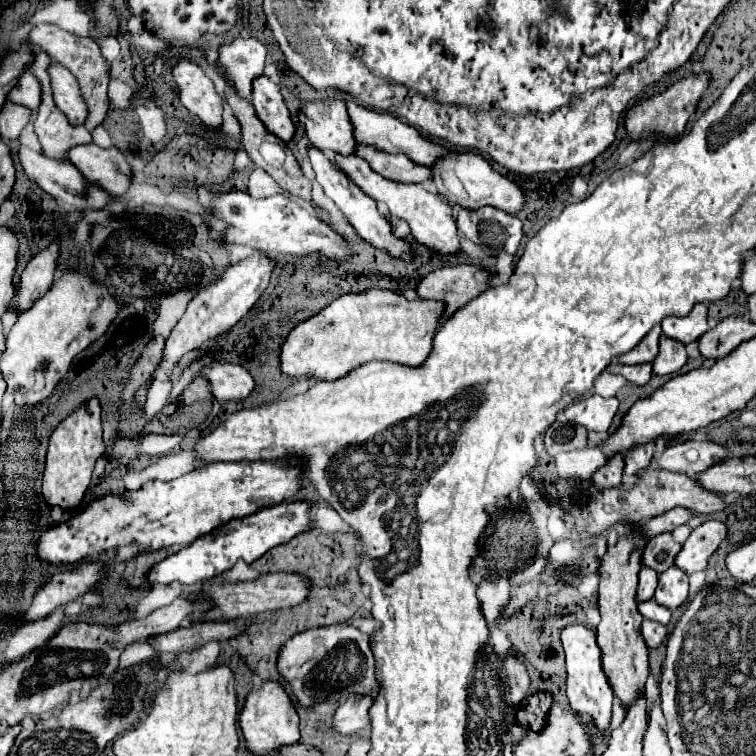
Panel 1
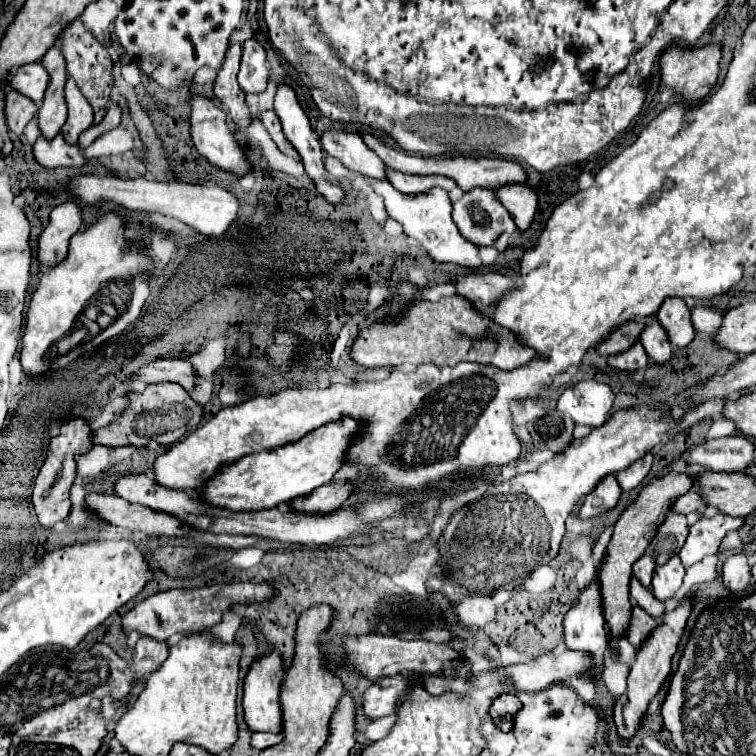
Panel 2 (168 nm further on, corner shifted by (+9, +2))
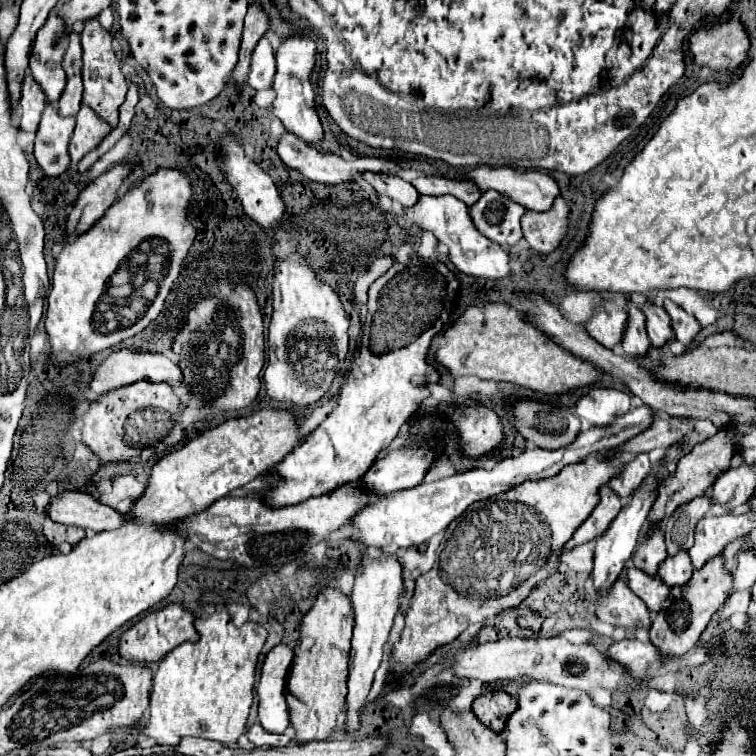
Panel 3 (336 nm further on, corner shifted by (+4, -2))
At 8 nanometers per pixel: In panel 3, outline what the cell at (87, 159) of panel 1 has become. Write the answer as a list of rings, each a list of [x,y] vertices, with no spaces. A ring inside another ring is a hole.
[[[47,106],[35,138],[35,158],[47,176],[61,176],[69,170],[71,158],[67,152],[75,118],[61,118],[55,106]]]

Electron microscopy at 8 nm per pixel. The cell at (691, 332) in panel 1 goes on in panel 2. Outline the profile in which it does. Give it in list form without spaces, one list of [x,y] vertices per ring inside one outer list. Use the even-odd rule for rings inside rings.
[[[666,298],[662,302],[662,312],[658,310],[658,320],[668,332],[674,346],[684,348],[694,338],[694,326],[690,320],[690,310],[682,298]]]

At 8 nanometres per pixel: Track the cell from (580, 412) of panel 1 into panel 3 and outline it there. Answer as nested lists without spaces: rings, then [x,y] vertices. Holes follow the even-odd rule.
[[[591,388],[577,400],[575,414],[593,426],[609,426],[629,408],[631,396],[627,392],[615,388]]]

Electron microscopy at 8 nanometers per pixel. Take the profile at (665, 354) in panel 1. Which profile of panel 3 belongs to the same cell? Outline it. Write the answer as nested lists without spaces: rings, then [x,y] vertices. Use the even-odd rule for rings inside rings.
[[[651,302],[651,304],[643,306],[643,312],[647,316],[647,334],[649,334],[651,344],[657,346],[657,348],[663,348],[665,344],[669,344],[675,334],[673,334],[673,328],[671,328],[671,318],[665,312],[665,308],[655,306]]]

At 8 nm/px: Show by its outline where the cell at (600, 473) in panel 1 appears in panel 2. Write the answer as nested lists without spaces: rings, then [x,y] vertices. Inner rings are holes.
[[[614,476],[604,478],[604,480],[594,488],[594,492],[590,492],[590,494],[584,498],[578,516],[580,516],[582,520],[588,520],[588,518],[594,518],[594,516],[598,516],[598,514],[602,514],[602,512],[612,510],[612,508],[618,504],[620,494],[622,494],[622,490],[620,490],[616,478],[614,478]]]

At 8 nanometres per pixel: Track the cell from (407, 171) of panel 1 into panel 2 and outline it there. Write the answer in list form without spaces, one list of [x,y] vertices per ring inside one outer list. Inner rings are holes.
[[[386,170],[386,176],[388,176],[388,182],[404,192],[404,194],[422,194],[422,192],[428,192],[430,188],[444,188],[448,192],[456,190],[458,184],[452,182],[450,178],[442,178],[442,176],[416,176],[416,174],[402,174],[402,172],[396,172],[396,170]]]

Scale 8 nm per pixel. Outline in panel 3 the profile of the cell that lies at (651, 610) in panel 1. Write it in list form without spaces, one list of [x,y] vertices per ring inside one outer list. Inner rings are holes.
[[[629,568],[627,578],[629,578],[629,588],[647,604],[651,612],[661,610],[663,602],[669,596],[669,586],[665,586],[659,578],[653,578],[637,568]]]

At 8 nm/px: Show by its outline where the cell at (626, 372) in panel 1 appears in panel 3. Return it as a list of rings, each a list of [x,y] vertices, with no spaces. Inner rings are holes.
[[[629,302],[629,330],[625,332],[621,346],[629,358],[643,358],[651,348],[645,332],[645,314],[633,302]]]

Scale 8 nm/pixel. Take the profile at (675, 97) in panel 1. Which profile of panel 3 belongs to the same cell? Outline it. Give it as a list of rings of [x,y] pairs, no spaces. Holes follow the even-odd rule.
[[[739,20],[701,28],[689,38],[693,62],[717,72],[733,74],[749,50],[749,38]]]

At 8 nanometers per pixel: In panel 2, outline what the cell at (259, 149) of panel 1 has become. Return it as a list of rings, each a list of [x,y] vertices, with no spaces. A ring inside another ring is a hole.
[[[232,44],[228,48],[226,60],[214,82],[214,94],[216,94],[216,100],[222,102],[222,108],[230,114],[232,122],[238,128],[248,128],[252,122],[252,116],[244,102],[244,92],[240,90],[240,84],[236,80],[236,74],[240,70],[240,54],[242,54],[242,44]]]

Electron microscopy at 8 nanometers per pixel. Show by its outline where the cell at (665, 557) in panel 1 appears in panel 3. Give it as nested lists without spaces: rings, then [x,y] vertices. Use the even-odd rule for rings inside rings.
[[[709,496],[695,498],[685,506],[679,506],[671,518],[667,518],[665,526],[665,544],[667,554],[673,556],[679,550],[689,550],[693,546],[693,530],[695,524],[709,512],[713,504],[709,502]]]

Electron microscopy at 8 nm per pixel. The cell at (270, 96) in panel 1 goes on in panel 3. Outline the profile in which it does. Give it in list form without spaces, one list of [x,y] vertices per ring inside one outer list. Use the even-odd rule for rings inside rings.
[[[285,132],[279,140],[279,146],[277,146],[277,152],[281,156],[281,160],[293,168],[293,170],[299,170],[305,178],[313,180],[313,182],[323,182],[323,184],[341,184],[341,182],[349,182],[353,178],[353,174],[363,174],[365,170],[373,170],[373,172],[387,172],[391,168],[395,168],[393,160],[391,158],[371,158],[371,156],[365,156],[365,158],[359,158],[355,162],[347,162],[343,160],[341,156],[335,156],[335,154],[319,154],[315,146],[309,146],[307,142],[301,142],[297,136]]]

